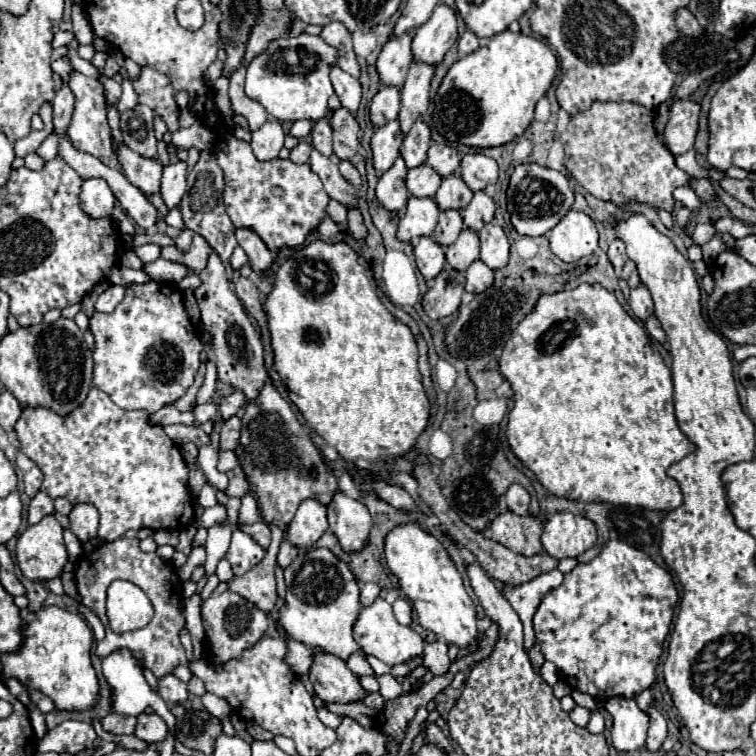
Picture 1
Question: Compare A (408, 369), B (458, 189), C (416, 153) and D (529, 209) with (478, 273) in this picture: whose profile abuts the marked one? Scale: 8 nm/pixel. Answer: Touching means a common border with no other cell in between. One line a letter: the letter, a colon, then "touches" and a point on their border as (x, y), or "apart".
A: apart
B: apart
C: apart
D: apart

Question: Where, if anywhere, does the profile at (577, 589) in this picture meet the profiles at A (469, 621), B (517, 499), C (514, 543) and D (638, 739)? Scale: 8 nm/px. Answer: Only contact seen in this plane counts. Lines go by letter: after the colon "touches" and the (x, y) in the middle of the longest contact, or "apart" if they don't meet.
A: apart
B: apart
C: apart
D: touches (618, 695)

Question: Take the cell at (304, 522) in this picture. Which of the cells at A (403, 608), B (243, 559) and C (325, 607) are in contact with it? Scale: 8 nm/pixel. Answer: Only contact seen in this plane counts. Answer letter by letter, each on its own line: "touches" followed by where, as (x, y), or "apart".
A: apart
B: apart
C: touches (305, 548)

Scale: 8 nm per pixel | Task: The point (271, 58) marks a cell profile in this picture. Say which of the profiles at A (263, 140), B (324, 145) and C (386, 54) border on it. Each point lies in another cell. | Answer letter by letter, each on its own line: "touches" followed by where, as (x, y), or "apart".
A: touches (278, 120)
B: touches (320, 118)
C: apart

